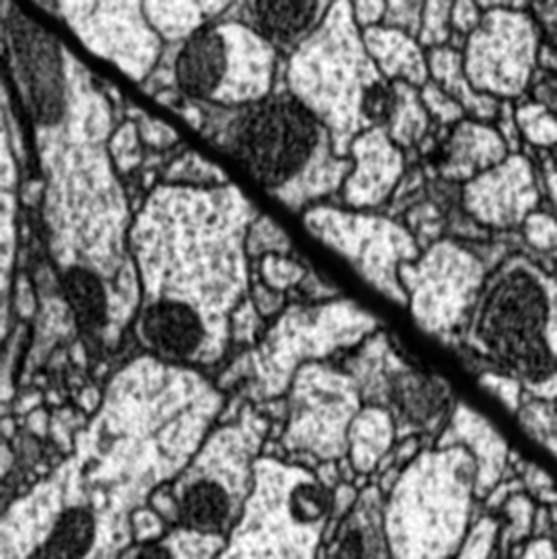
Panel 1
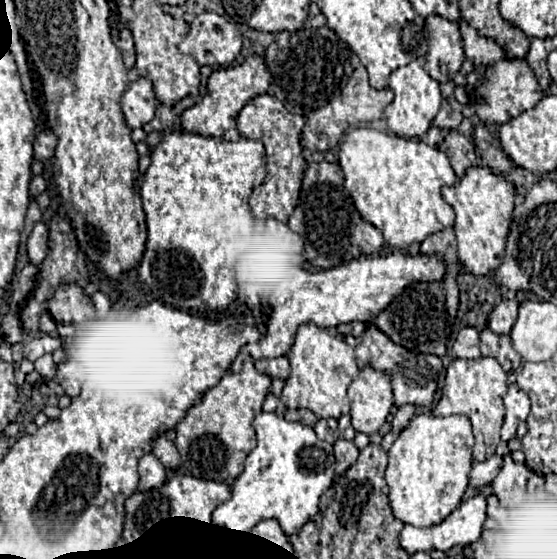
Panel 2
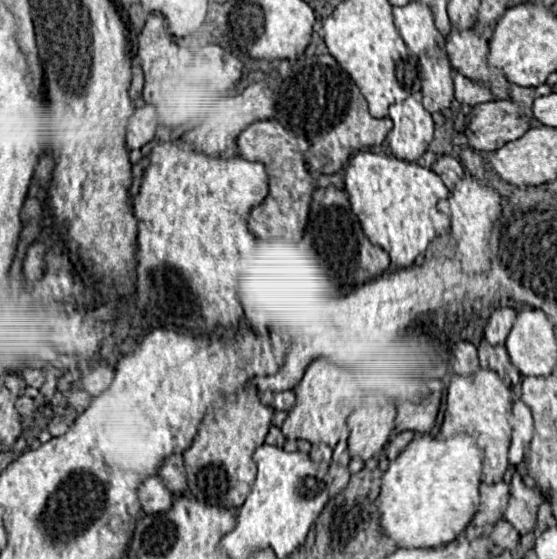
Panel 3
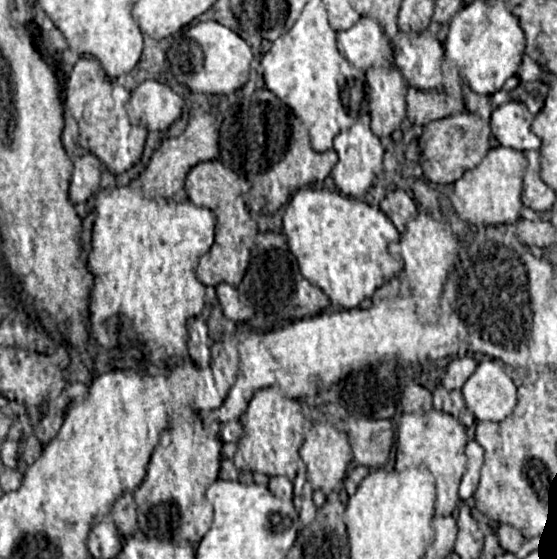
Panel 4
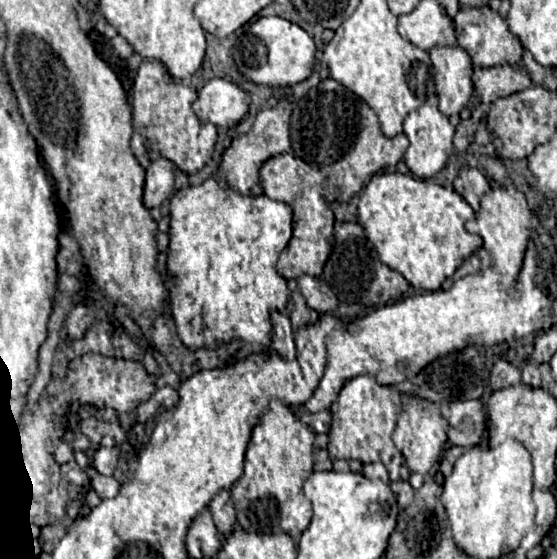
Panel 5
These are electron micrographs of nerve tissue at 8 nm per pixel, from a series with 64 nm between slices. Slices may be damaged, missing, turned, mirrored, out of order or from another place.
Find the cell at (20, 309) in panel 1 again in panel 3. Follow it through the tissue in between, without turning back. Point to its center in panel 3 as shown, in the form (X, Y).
(33, 266)

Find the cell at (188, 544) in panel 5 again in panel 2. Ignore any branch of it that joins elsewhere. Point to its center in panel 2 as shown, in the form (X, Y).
(153, 475)

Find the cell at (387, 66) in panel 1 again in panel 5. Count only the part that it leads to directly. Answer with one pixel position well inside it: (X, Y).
(430, 25)

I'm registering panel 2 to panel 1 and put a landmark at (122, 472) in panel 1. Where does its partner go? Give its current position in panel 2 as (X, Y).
(127, 421)

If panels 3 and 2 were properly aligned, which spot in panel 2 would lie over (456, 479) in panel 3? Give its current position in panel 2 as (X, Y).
(453, 454)

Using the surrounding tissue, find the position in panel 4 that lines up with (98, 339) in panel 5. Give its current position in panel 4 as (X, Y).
(13, 330)

